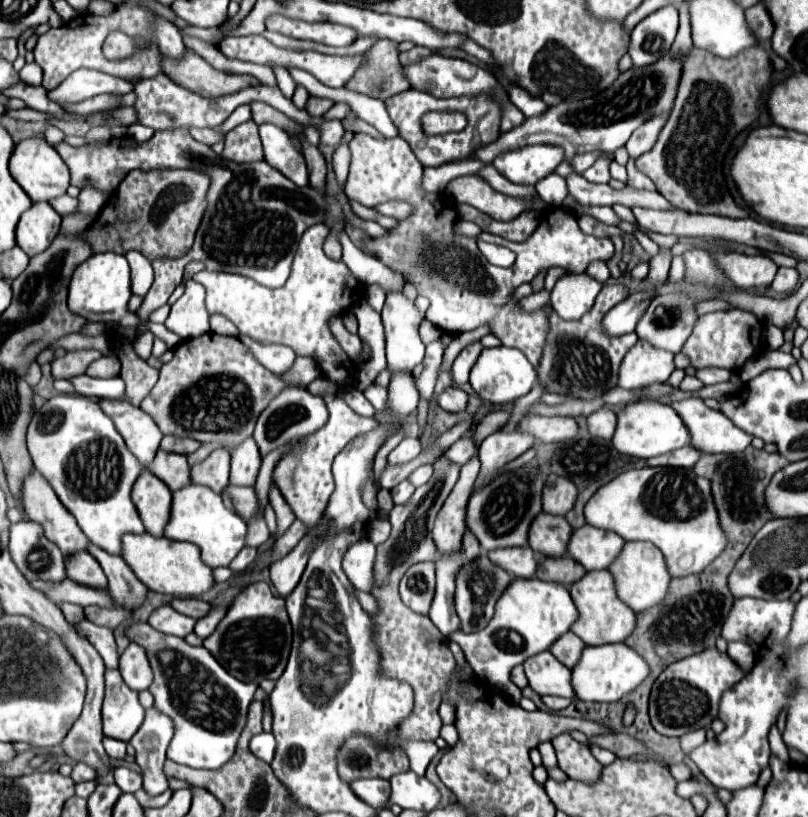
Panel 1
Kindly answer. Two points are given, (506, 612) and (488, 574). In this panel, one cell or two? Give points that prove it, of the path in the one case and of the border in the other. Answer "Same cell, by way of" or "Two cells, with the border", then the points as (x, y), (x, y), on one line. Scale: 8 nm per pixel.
Two cells, with the border (460, 629), (466, 633), (475, 633), (486, 628), (486, 625), (493, 619), (497, 600), (505, 593), (505, 590), (512, 584), (514, 579)

